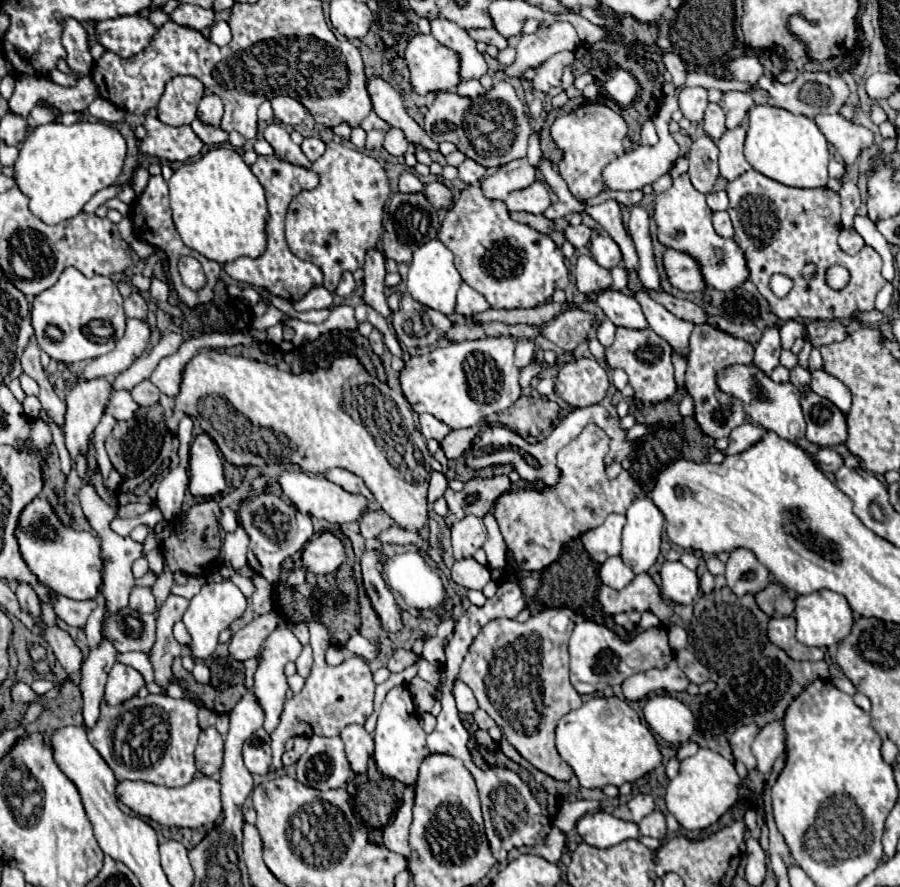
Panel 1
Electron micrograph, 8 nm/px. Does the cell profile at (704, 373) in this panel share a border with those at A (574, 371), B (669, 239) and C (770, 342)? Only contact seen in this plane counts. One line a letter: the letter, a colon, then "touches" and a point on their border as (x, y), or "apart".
A: apart
B: apart
C: touches (753, 354)

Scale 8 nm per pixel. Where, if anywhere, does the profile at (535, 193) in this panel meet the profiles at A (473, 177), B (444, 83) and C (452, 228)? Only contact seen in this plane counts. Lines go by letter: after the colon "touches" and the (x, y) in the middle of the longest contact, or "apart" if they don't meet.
A: apart
B: apart
C: touches (506, 206)

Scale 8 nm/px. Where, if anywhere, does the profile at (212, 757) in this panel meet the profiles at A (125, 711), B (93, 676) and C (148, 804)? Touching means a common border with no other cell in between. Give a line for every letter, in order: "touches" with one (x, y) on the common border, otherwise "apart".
A: touches (193, 753)
B: apart
C: touches (207, 775)

